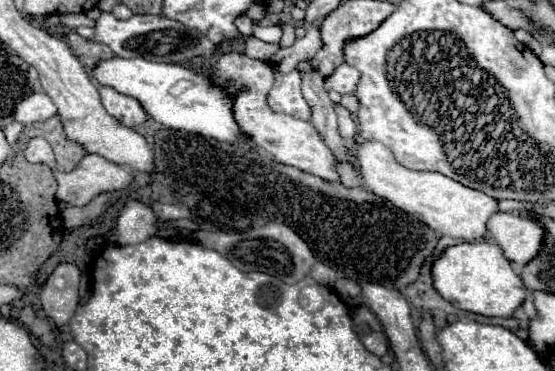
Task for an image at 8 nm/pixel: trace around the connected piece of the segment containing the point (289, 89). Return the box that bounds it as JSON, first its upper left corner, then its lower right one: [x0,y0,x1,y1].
[267,69,311,121]

